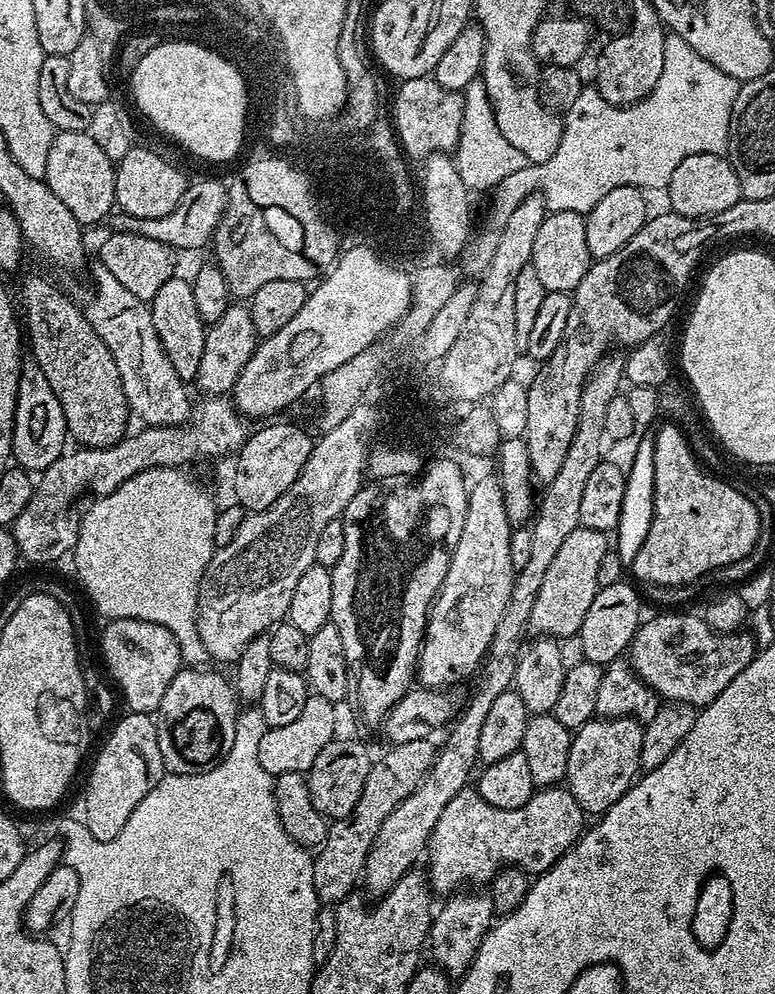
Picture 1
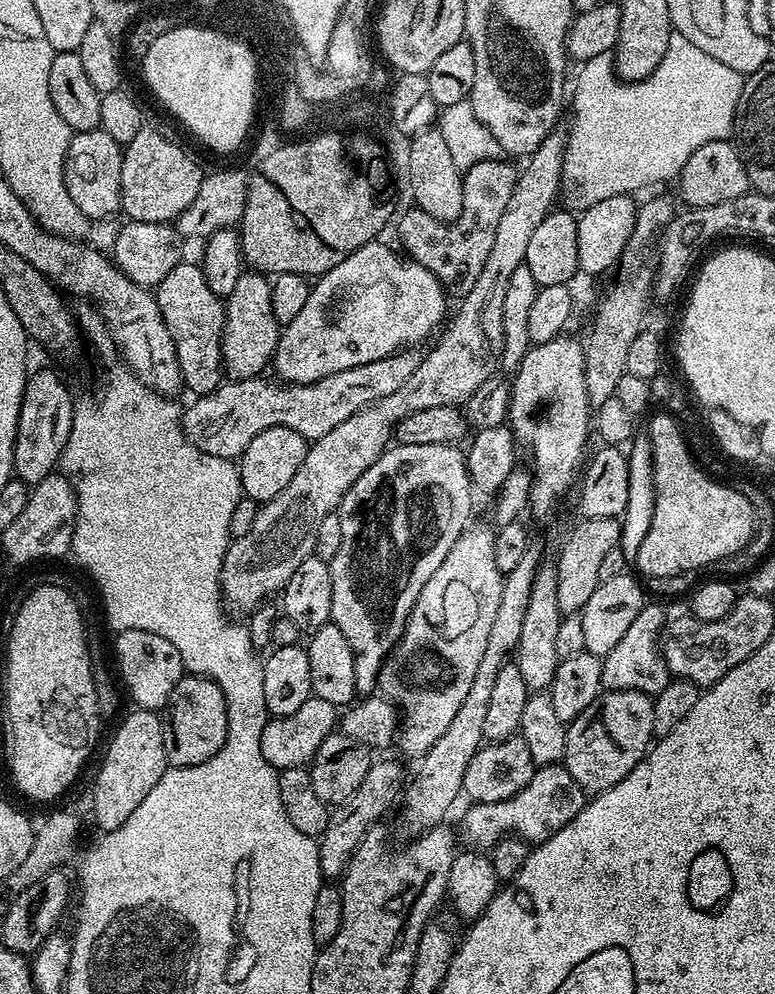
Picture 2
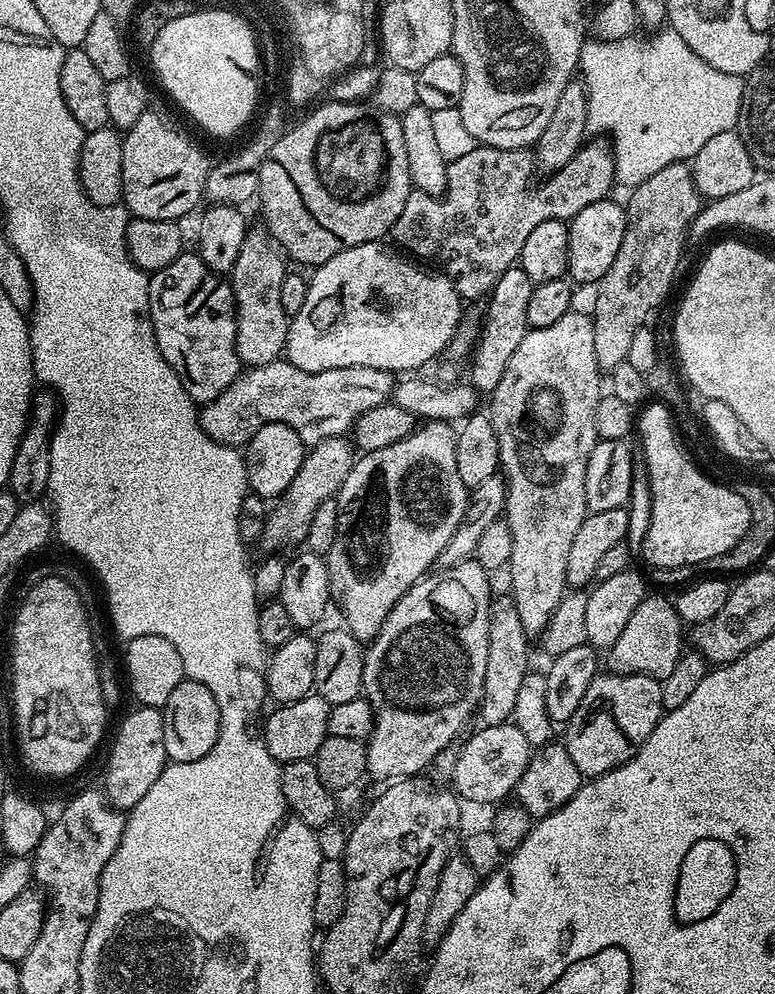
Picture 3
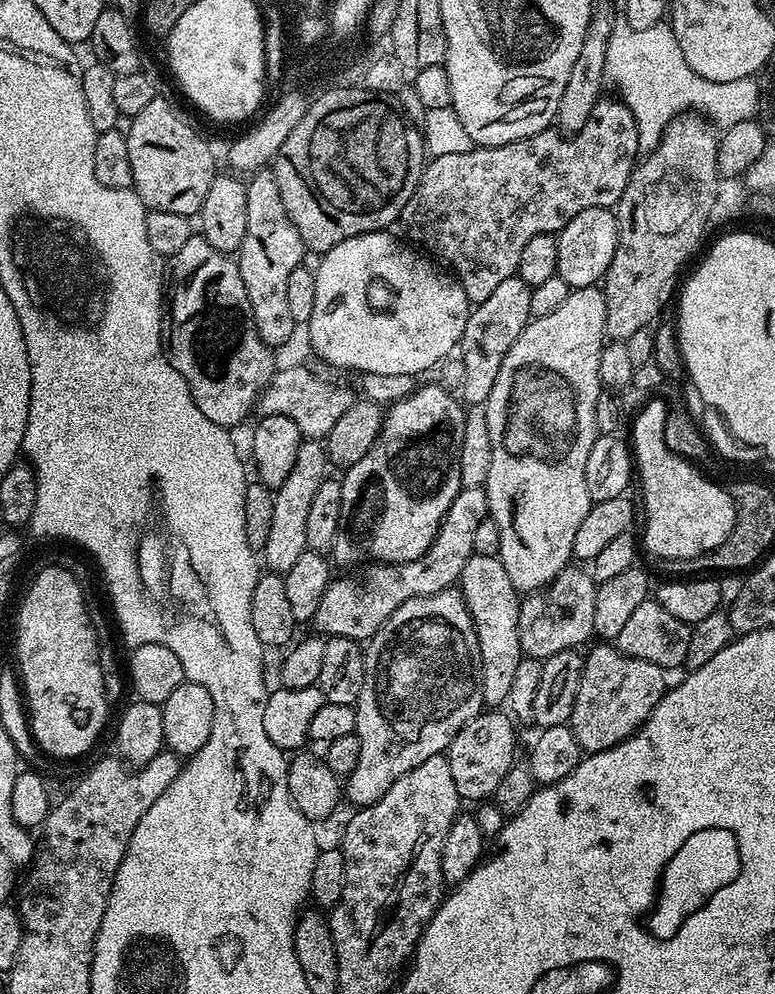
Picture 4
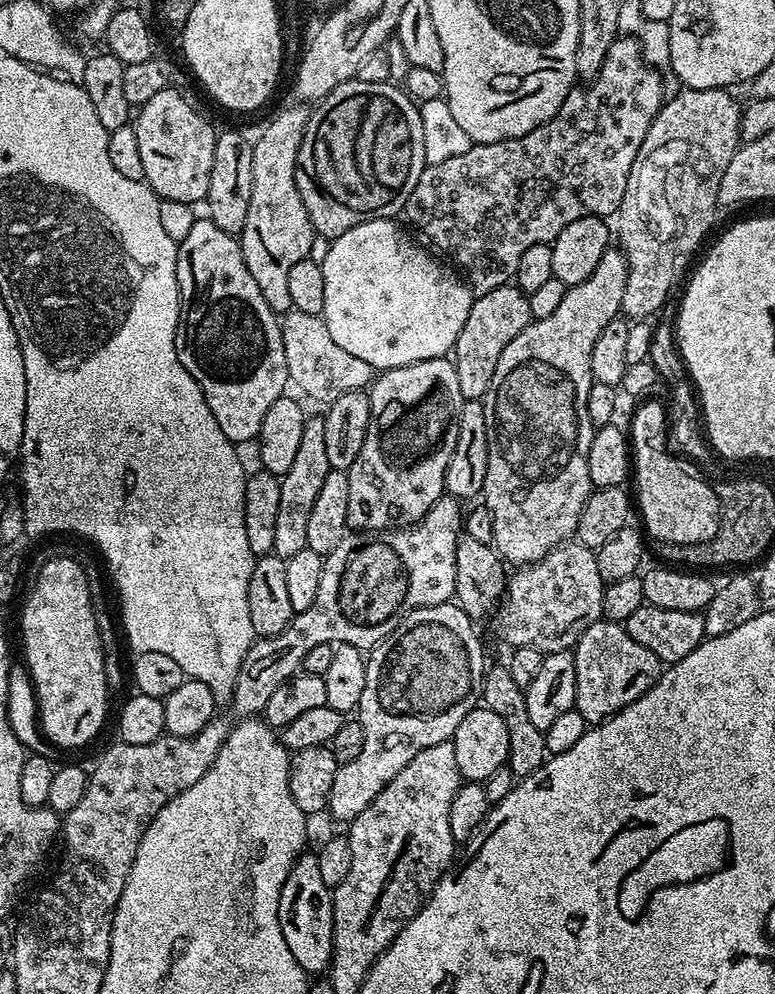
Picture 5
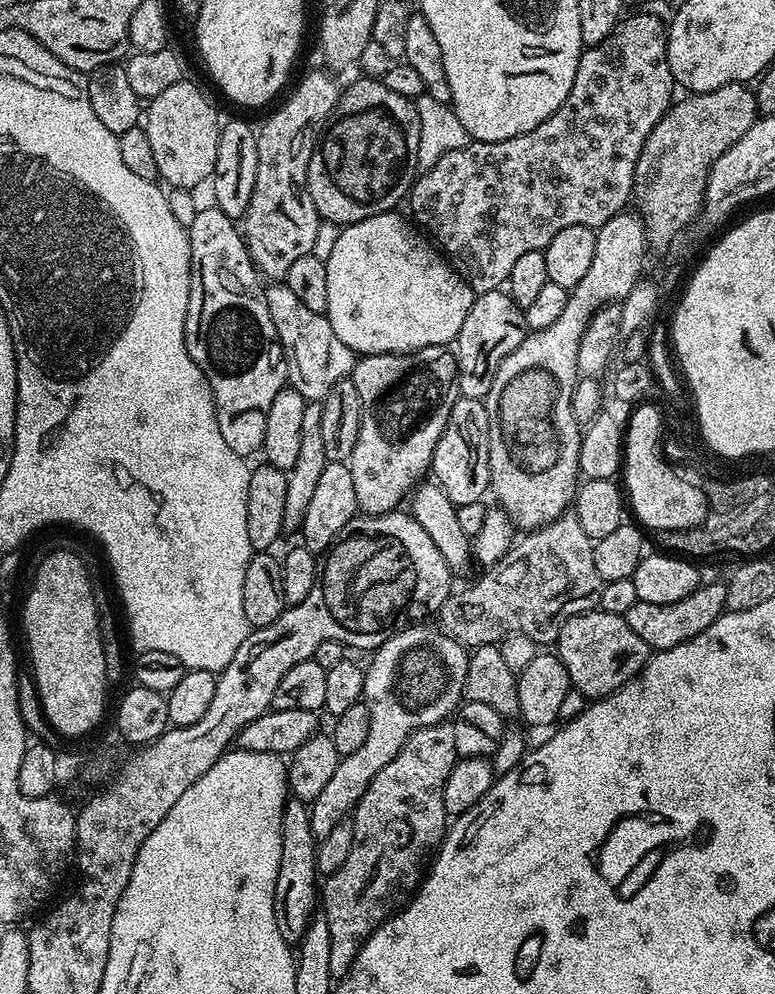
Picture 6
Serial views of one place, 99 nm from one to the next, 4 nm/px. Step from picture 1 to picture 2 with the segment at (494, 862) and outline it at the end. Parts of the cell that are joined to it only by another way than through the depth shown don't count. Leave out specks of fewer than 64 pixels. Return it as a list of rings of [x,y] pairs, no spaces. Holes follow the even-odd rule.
[[[563,763],[545,764],[537,767],[536,772],[526,782],[518,794],[506,798],[502,802],[489,804],[469,803],[464,817],[460,820],[460,832],[464,835],[465,845],[476,850],[491,850],[496,843],[511,835],[520,837],[525,842],[539,842],[554,835],[566,822],[573,820],[583,810],[586,803],[584,789],[570,778]]]

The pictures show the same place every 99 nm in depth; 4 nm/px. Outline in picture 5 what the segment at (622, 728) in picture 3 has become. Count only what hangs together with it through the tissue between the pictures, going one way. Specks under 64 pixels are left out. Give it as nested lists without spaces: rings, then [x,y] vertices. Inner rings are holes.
[[[601,618],[586,626],[578,638],[576,647],[571,649],[574,658],[574,678],[576,679],[575,711],[582,714],[585,725],[600,724],[615,712],[621,712],[630,702],[642,698],[646,690],[658,682],[662,662],[658,654],[646,650],[646,646],[634,642],[628,636],[623,623]]]

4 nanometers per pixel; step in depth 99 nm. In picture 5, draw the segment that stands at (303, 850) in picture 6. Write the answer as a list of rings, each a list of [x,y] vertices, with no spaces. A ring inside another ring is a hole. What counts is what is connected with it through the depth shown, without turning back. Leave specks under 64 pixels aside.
[[[304,852],[297,856],[279,894],[278,914],[282,938],[298,966],[310,976],[325,973],[332,961],[333,900],[331,889],[319,873],[315,853]]]

